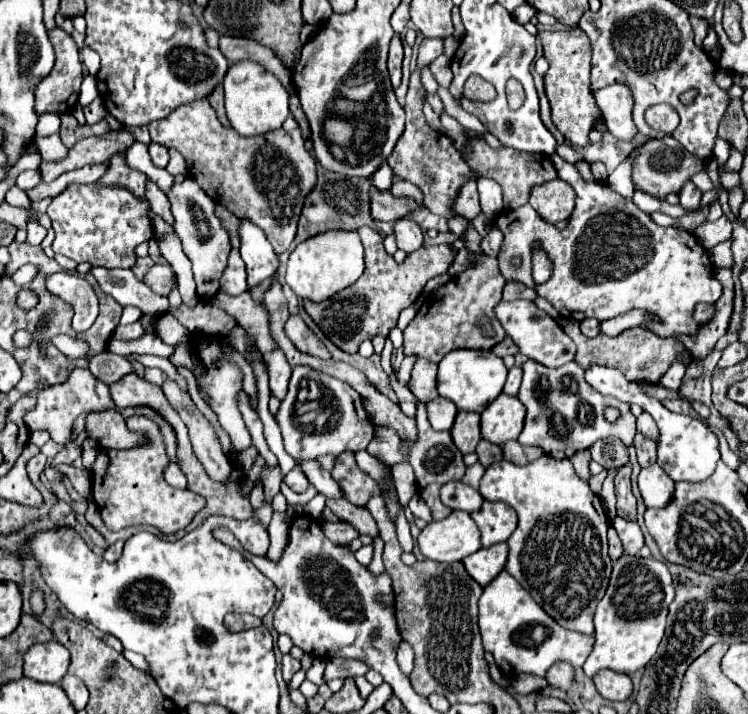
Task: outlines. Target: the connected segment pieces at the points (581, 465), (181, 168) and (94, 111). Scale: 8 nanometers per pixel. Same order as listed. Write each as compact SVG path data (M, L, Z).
M586 449L586 451L578 451L576 455L572 455L572 457L570 457L570 461L572 461L572 465L574 465L576 473L578 473L582 479L588 479L588 477L590 477L590 473L588 473L590 451L588 451L588 449Z
M170 149L170 163L168 163L168 167L166 167L166 171L170 173L170 175L186 175L186 163L184 163L184 157L176 151L176 149Z
M96 97L96 99L84 109L84 115L86 115L86 125L94 125L94 123L98 123L100 119L104 119L104 117L108 115L108 111L106 111L102 99Z

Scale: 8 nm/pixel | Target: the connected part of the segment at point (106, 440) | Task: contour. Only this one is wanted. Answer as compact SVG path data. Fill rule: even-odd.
M115 409L88 413L86 433L90 439L100 443L100 447L108 449L132 449L146 441L144 435L134 435L128 431L124 417Z

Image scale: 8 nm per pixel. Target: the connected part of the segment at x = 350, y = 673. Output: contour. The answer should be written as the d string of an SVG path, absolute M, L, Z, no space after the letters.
M336 657L336 659L328 659L328 663L326 663L324 681L332 681L336 677L346 679L346 677L356 677L356 675L366 675L366 671L368 671L368 667L364 663L360 663L358 659Z

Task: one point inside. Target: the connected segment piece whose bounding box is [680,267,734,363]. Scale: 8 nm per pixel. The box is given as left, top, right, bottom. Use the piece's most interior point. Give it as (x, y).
(704, 343)

